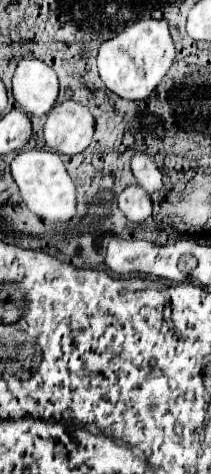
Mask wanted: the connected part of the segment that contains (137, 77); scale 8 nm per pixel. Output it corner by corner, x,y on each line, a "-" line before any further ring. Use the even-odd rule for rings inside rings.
148,19
124,29
116,37
104,41
98,51
98,71
104,85
124,99
146,99
170,71
176,47
170,37
168,21

